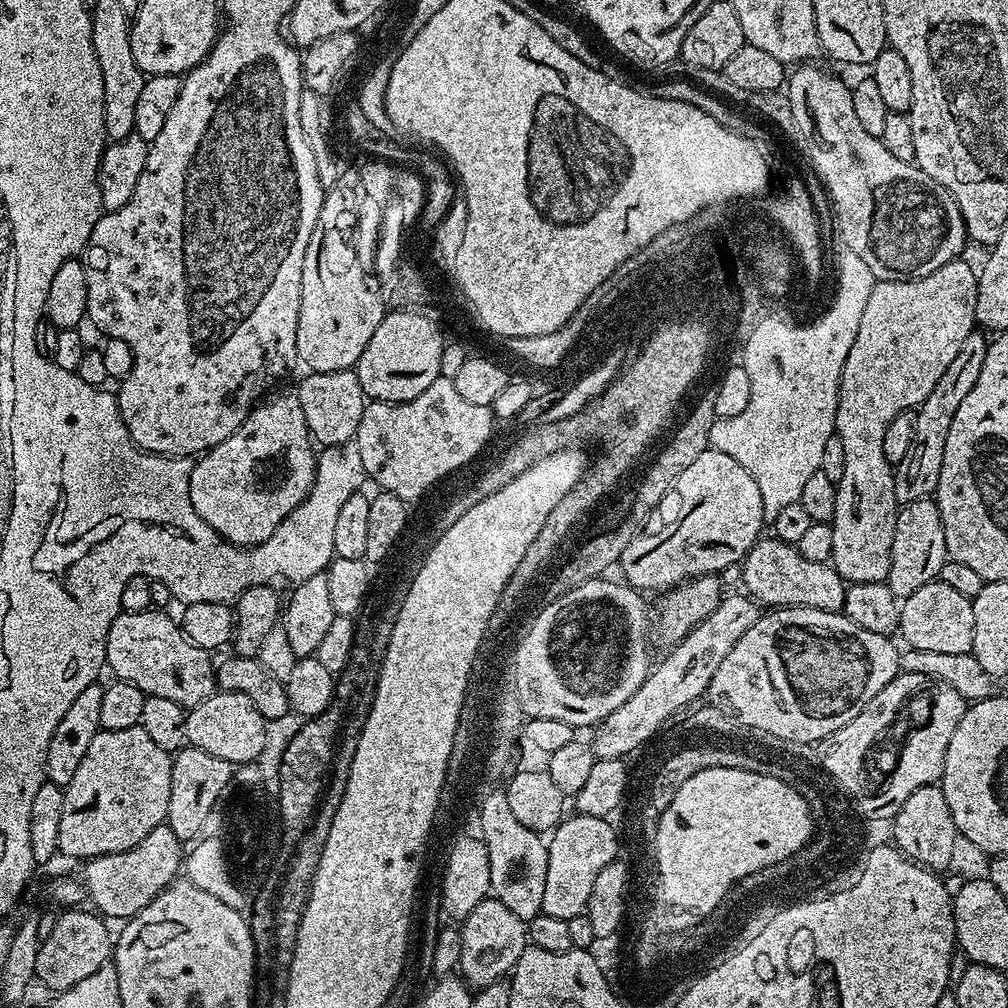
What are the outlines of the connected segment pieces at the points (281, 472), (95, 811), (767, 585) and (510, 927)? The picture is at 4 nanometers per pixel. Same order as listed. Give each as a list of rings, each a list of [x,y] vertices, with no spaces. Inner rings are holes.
[[[294,394],[276,396],[257,403],[251,414],[226,438],[193,463],[190,474],[190,502],[198,514],[223,540],[237,546],[255,546],[266,542],[274,530],[308,496],[316,483],[317,449],[308,434],[306,414]]]
[[[139,726],[130,730],[101,730],[90,742],[86,755],[75,772],[74,778],[64,787],[62,823],[58,825],[58,846],[63,855],[73,856],[79,862],[87,862],[95,856],[118,854],[130,850],[154,830],[165,823],[170,806],[170,774],[172,756],[162,746],[156,745],[146,730]]]
[[[775,538],[757,540],[742,561],[742,588],[753,600],[773,609],[795,606],[838,612],[844,607],[846,581],[831,563],[819,564],[802,558],[793,545]]]
[[[495,898],[478,902],[478,906],[470,910],[458,929],[461,934],[458,972],[472,990],[482,989],[490,986],[490,982],[505,979],[516,967],[518,958],[522,958],[524,951],[530,947],[527,923]]]

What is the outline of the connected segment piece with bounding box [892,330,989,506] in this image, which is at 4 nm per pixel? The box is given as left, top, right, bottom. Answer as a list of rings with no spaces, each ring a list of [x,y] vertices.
[[[974,330],[962,342],[957,356],[946,366],[946,374],[938,378],[934,390],[926,394],[926,398],[915,409],[914,442],[910,442],[910,450],[906,450],[906,458],[894,466],[894,494],[897,505],[903,506],[915,500],[931,497],[938,486],[938,478],[942,470],[942,454],[946,450],[946,434],[950,434],[950,422],[954,422],[954,414],[958,406],[962,406],[962,398],[970,394],[974,382],[978,382],[978,374],[982,370],[982,362],[986,362],[986,350],[989,341],[984,340],[985,333]]]

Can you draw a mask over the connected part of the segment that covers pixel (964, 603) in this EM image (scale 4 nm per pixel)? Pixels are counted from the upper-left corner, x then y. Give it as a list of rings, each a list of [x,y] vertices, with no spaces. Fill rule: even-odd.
[[[935,579],[931,584],[922,586],[922,590],[914,590],[914,594],[903,597],[900,606],[899,635],[904,636],[908,648],[918,650],[934,650],[937,654],[966,654],[971,652],[974,642],[974,610],[971,599],[951,586],[946,586],[940,579]]]

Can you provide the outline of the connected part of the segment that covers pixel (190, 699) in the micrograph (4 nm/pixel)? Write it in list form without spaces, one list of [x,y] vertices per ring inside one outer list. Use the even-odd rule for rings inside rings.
[[[149,610],[147,612],[121,612],[112,620],[112,625],[106,638],[106,664],[112,668],[112,676],[118,680],[125,680],[138,690],[142,690],[145,696],[157,696],[158,698],[170,698],[170,702],[178,702],[178,706],[190,709],[198,706],[212,693],[217,691],[216,670],[214,660],[211,660],[209,649],[200,648],[193,640],[184,635],[183,627],[176,624],[167,616],[164,610]]]

